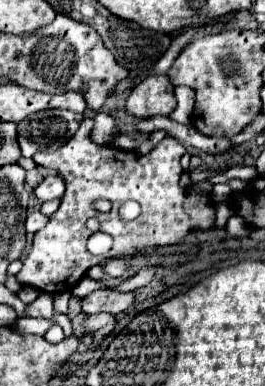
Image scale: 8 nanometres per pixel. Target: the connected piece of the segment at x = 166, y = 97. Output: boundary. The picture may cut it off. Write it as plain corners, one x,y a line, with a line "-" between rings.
167,75
143,79
127,97
125,111
135,119
147,119
155,115
171,115
177,99
173,95
173,85

